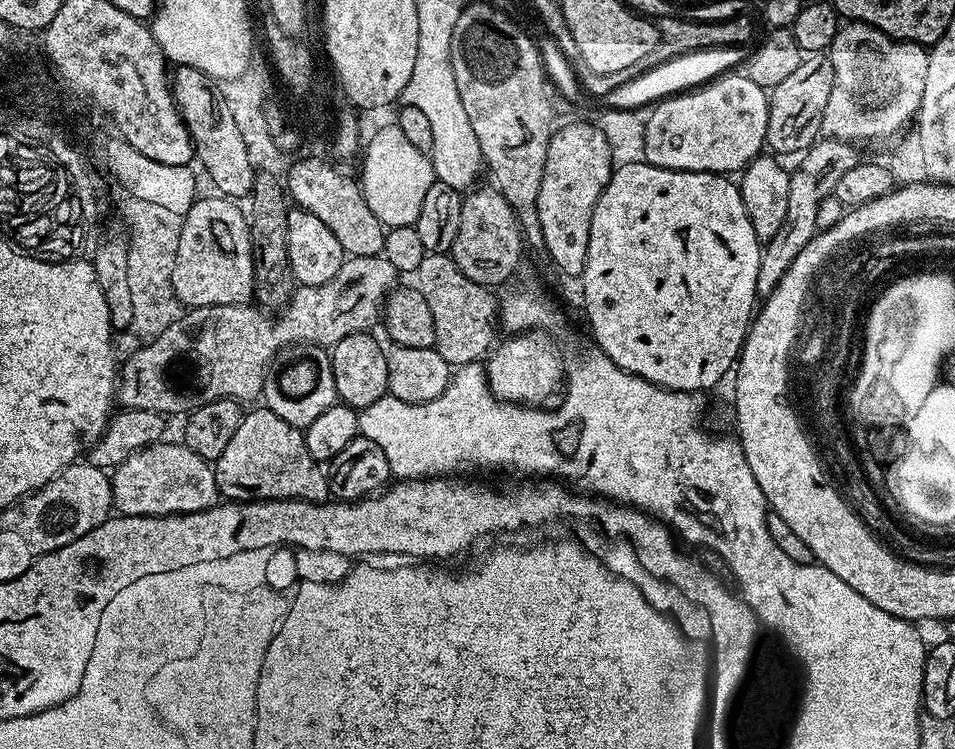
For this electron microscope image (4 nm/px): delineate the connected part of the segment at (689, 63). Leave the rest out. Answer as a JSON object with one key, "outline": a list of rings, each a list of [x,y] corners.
{"outline":[[[725,46],[723,48],[700,49],[696,52],[679,53],[661,61],[658,67],[635,76],[630,83],[623,83],[624,92],[618,98],[604,100],[605,105],[611,109],[632,109],[647,106],[662,99],[701,87],[731,71],[734,66],[739,67],[747,59],[747,49],[742,46]]]}

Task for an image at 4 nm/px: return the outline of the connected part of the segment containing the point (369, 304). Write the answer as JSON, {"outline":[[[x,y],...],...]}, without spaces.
{"outline":[[[382,254],[372,257],[349,255],[338,270],[338,274],[330,278],[330,282],[299,285],[277,315],[281,315],[277,320],[271,320],[268,317],[271,315],[267,311],[251,303],[188,308],[183,318],[163,330],[153,341],[137,347],[137,352],[125,364],[123,361],[118,372],[119,403],[125,408],[154,410],[165,414],[171,412],[187,414],[215,400],[247,402],[255,396],[257,399],[264,390],[264,374],[268,370],[268,365],[283,348],[290,344],[331,346],[350,334],[368,332],[375,324],[377,327],[388,293],[397,287],[396,279],[398,279],[396,268],[390,266],[390,262]]]}

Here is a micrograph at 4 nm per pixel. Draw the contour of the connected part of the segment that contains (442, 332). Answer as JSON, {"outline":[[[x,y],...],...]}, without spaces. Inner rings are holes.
{"outline":[[[442,252],[427,253],[422,262],[418,262],[414,279],[414,287],[424,294],[430,306],[436,352],[446,358],[449,366],[483,361],[494,344],[492,323],[495,325],[498,320],[497,293],[486,286],[478,286],[478,282],[470,282],[470,278],[458,270],[451,255]]]}

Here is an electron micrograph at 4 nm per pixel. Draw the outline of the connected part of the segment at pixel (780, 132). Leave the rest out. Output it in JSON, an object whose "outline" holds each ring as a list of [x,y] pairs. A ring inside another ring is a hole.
{"outline":[[[808,54],[804,61],[778,86],[768,93],[769,117],[766,118],[766,144],[770,149],[788,156],[791,152],[803,154],[816,143],[821,135],[822,114],[830,89],[834,87],[834,66],[827,54]]]}

